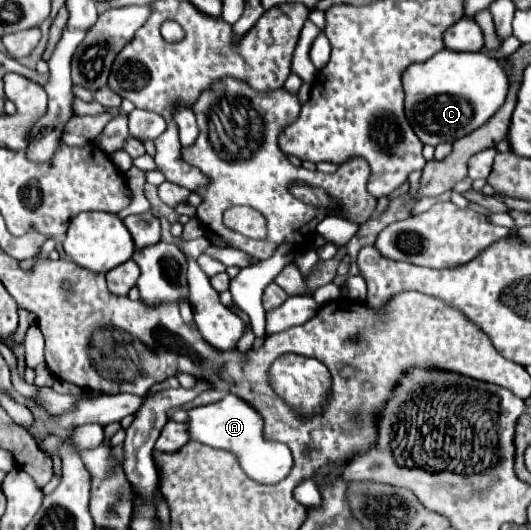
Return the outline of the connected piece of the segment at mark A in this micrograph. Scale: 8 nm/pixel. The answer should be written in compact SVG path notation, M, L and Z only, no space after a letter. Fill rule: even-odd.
M229 393L217 403L189 409L187 415L189 415L187 431L189 431L191 441L209 443L215 448L228 450L235 454L240 466L251 479L261 484L276 484L285 475L289 475L293 467L289 447L280 442L265 441L261 437L261 429L263 429L261 415L253 411L253 407L247 405L245 401L239 401L239 397Z

